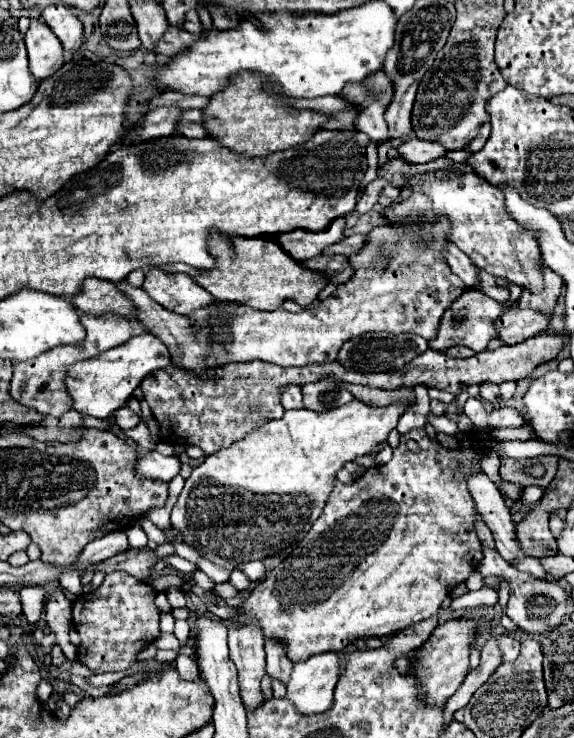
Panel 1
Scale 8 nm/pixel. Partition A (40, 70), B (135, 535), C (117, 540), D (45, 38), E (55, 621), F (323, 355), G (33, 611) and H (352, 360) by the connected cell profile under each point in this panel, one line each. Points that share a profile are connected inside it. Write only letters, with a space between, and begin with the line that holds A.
A D
B
C
E
F
G
H

